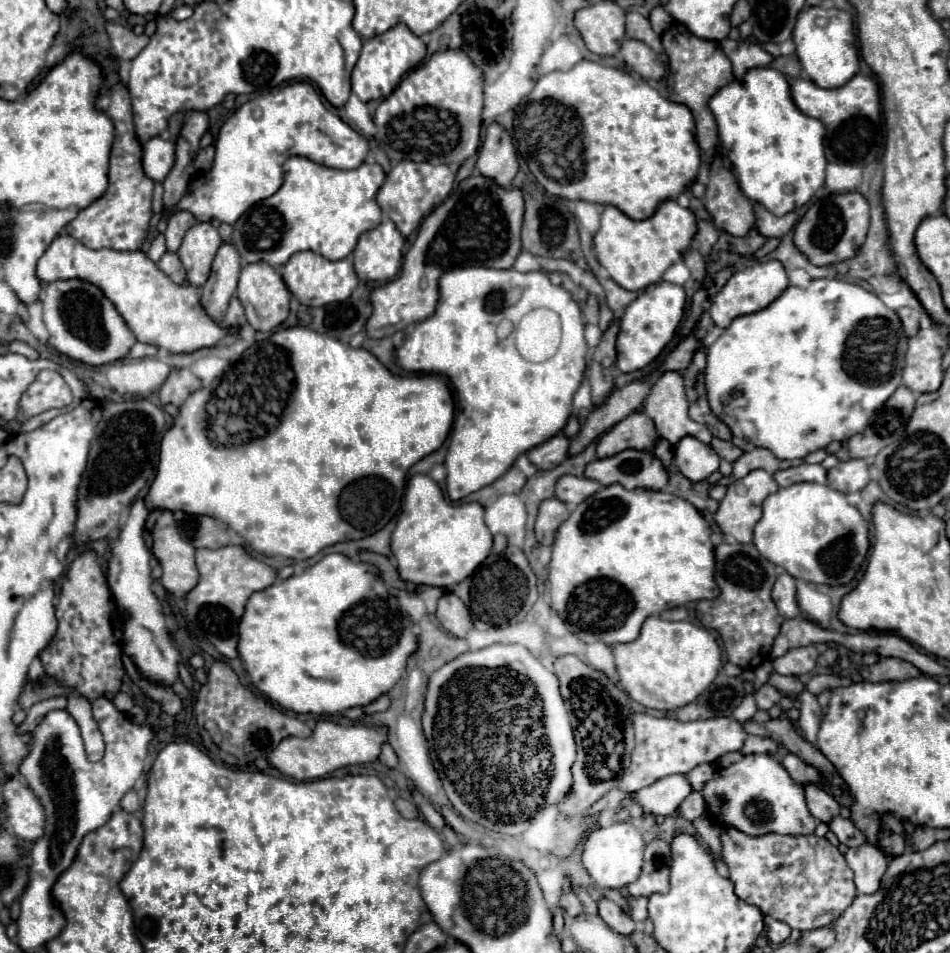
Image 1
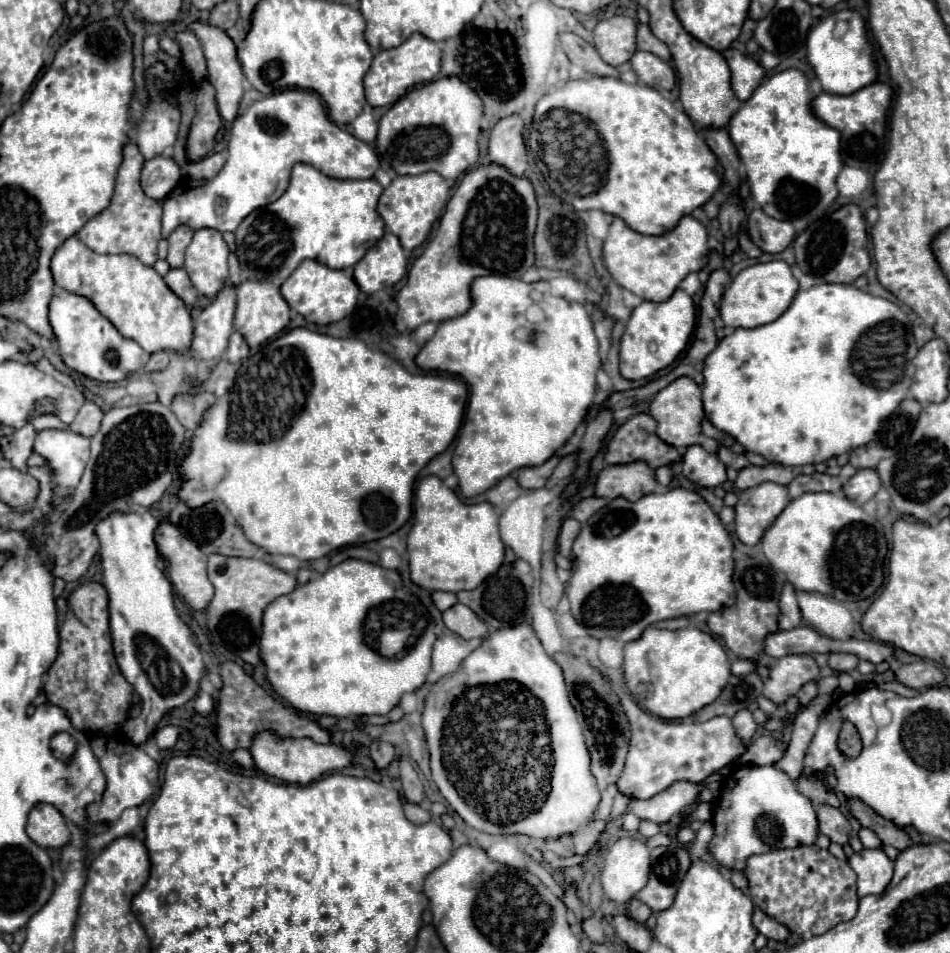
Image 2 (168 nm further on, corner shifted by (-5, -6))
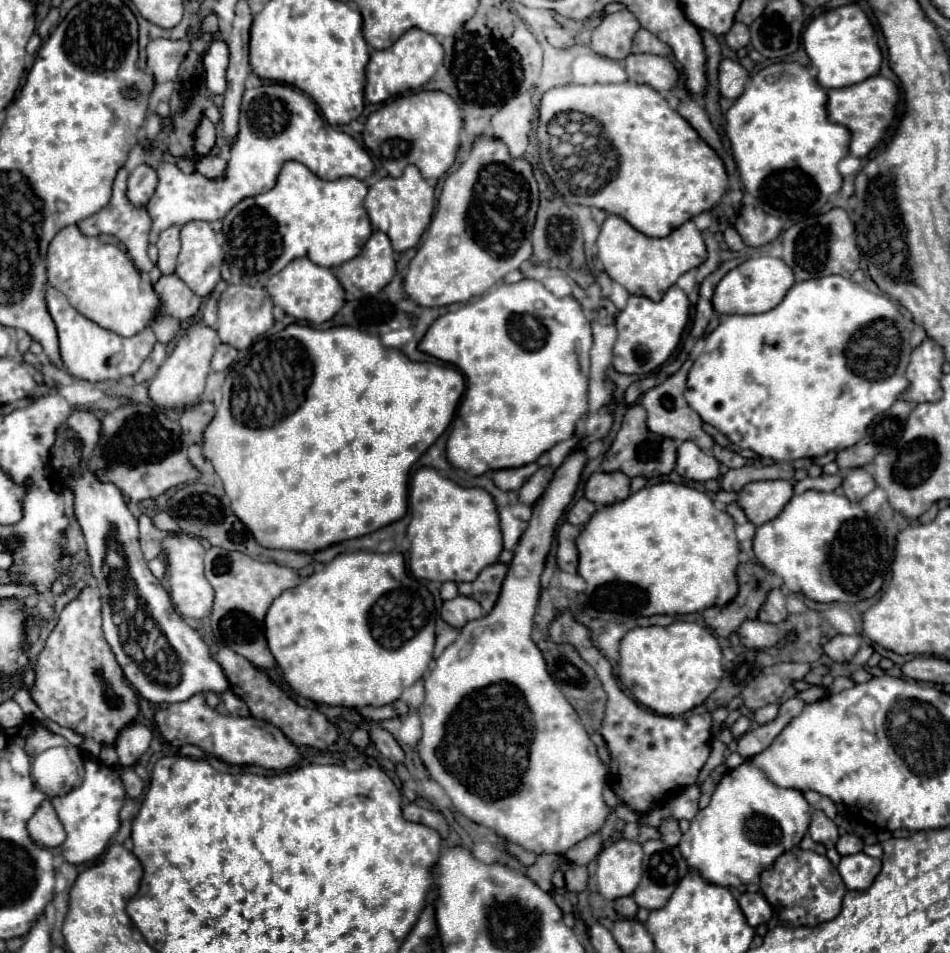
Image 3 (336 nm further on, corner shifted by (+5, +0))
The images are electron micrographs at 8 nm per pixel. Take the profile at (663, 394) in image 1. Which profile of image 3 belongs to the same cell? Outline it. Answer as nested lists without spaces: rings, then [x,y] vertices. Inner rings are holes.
[[[687,360],[673,376],[669,376],[663,384],[647,390],[641,398],[641,404],[643,408],[647,410],[647,428],[659,436],[665,436],[665,438],[671,438],[671,440],[677,440],[677,442],[685,442],[685,440],[693,440],[699,448],[703,448],[705,452],[711,450],[713,446],[713,438],[701,430],[701,418],[697,416],[697,412],[693,412],[689,408],[689,404],[685,402],[683,398],[683,392],[685,392],[685,384],[687,384],[687,374],[691,370],[691,364],[693,360]]]

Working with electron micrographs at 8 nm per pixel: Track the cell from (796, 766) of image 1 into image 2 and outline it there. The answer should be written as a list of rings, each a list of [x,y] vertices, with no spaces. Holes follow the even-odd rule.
[[[799,776],[797,778],[797,788],[803,796],[807,796],[815,806],[819,804],[827,804],[827,806],[833,806],[833,808],[839,808],[839,800],[835,794],[829,794],[825,784],[815,780],[815,778],[805,778],[805,776]]]

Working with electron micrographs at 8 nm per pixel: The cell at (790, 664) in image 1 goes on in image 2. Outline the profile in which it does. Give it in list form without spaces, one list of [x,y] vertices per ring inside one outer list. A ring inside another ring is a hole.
[[[785,656],[769,670],[761,694],[775,704],[783,704],[789,696],[795,696],[805,682],[817,680],[817,676],[819,666],[811,656]]]

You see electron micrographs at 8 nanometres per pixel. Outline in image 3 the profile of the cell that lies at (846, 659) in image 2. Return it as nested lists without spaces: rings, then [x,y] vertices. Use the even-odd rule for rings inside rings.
[[[839,634],[839,636],[831,638],[823,646],[823,650],[825,650],[825,654],[827,654],[827,658],[831,662],[849,662],[855,656],[855,652],[859,650],[859,644],[861,644],[861,636],[859,634],[855,634],[855,636]]]

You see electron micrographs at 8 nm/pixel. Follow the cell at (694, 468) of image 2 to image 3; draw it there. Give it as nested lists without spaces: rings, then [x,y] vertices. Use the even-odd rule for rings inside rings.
[[[687,440],[679,444],[675,472],[681,474],[685,480],[707,482],[719,476],[719,462],[711,454],[703,452],[695,442]]]

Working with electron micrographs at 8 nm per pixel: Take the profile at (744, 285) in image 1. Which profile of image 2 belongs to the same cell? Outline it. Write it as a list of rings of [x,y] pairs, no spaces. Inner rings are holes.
[[[771,260],[765,264],[749,266],[737,274],[737,278],[723,294],[723,302],[719,310],[723,324],[729,328],[755,328],[761,324],[769,324],[777,320],[791,306],[797,290],[799,290],[799,282],[793,276],[787,262]]]

